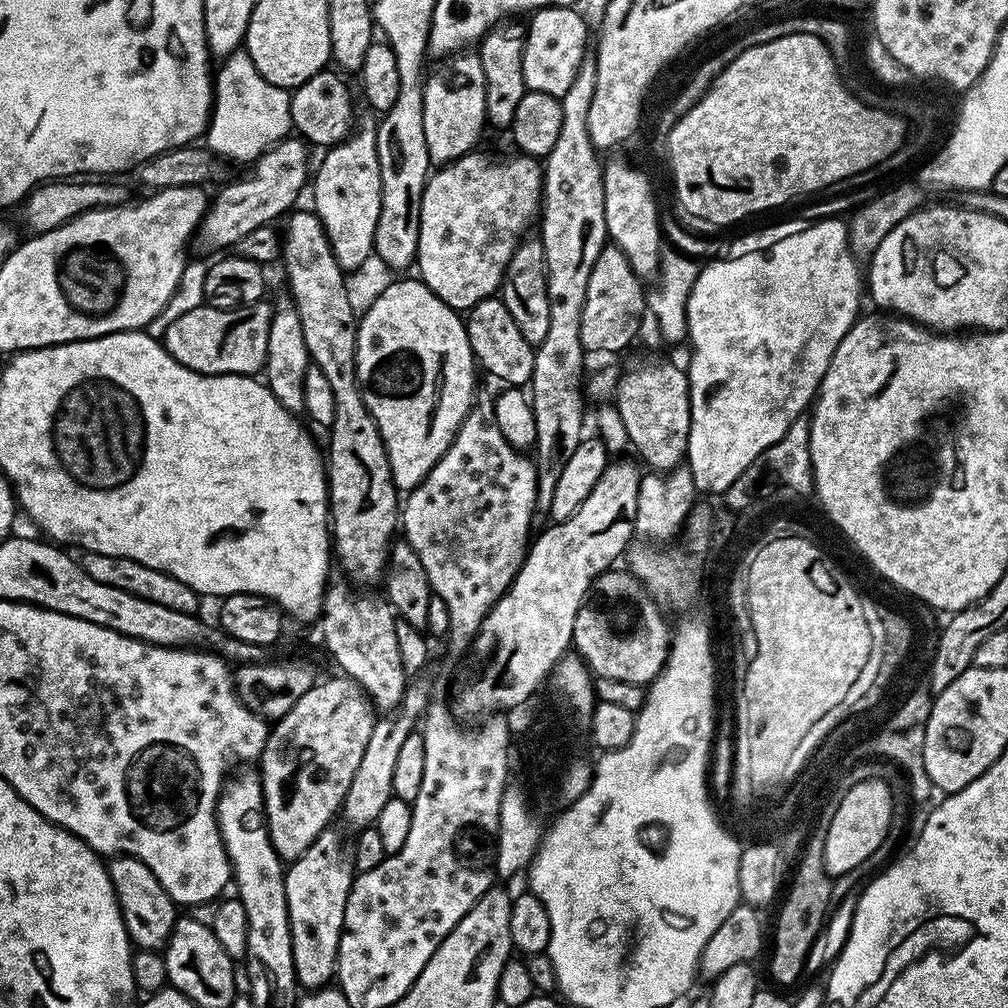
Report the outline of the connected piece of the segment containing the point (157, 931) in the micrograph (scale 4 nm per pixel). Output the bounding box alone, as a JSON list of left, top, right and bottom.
[106,856,178,950]

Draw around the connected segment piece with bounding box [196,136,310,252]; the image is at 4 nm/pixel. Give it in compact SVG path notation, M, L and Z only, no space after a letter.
M288 136L270 151L264 152L251 169L252 176L226 185L217 197L213 197L197 229L196 242L208 250L220 252L235 247L237 242L258 226L272 224L278 216L283 217L291 211L310 178L307 150L307 143L303 139Z

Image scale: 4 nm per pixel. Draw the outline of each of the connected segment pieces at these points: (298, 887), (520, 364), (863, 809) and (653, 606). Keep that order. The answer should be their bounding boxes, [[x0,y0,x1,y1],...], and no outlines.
[[284,830,354,989],[466,295,534,386],[824,780,890,877],[572,571,670,686]]

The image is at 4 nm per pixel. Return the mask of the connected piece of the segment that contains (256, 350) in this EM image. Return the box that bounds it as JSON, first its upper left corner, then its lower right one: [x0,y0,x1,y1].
[162,302,274,376]

